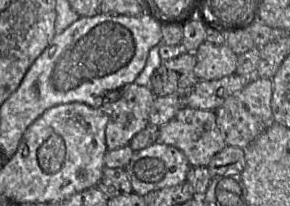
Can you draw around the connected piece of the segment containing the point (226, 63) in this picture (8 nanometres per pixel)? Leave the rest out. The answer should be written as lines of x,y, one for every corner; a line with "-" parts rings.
207,41
203,42
195,52
197,63
194,72
199,80
216,80
225,76
235,74
238,55
224,45
214,45

